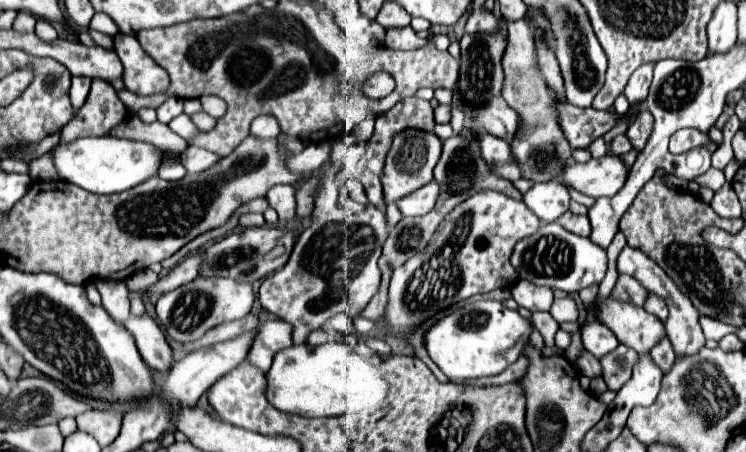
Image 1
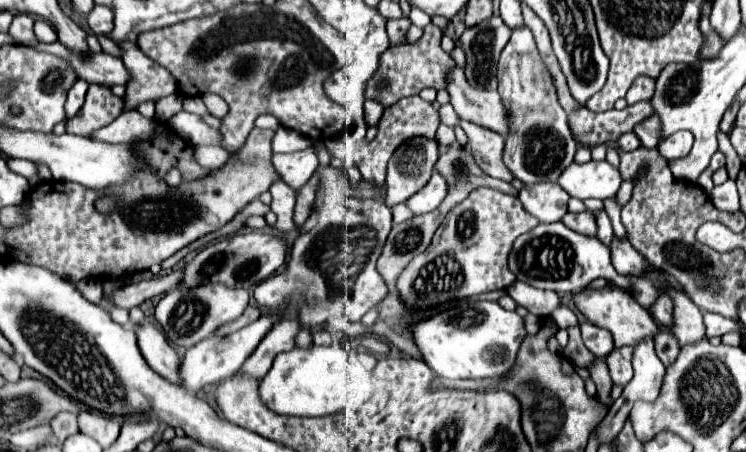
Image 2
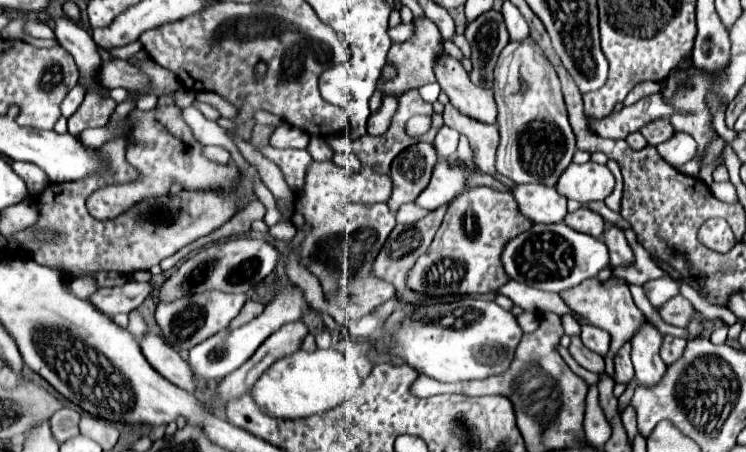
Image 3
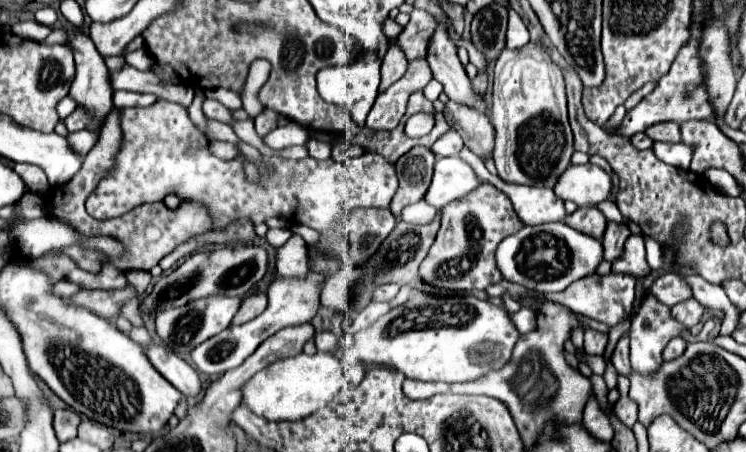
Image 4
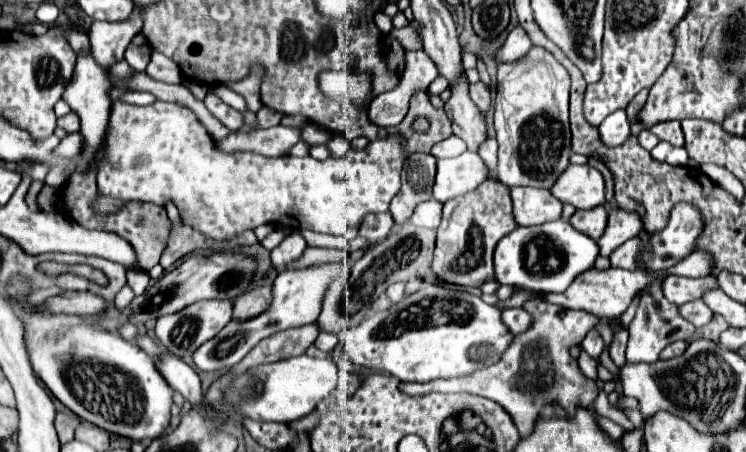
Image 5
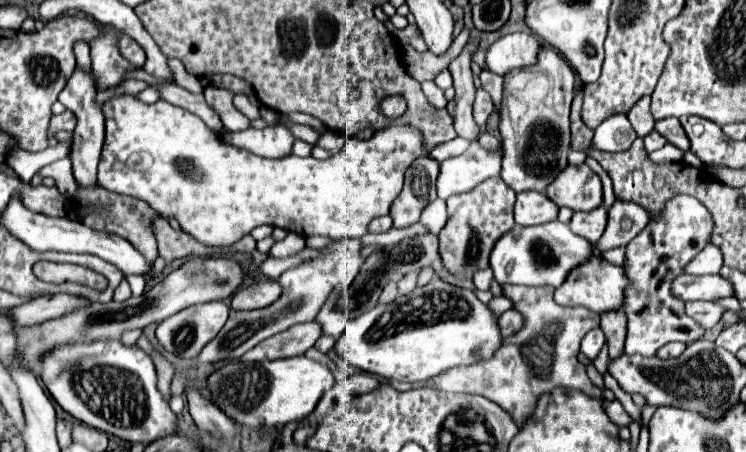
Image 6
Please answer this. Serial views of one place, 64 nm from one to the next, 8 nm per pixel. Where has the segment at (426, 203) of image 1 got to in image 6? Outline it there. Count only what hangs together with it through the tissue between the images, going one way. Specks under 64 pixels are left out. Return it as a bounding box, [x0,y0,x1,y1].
[436,142,502,200]

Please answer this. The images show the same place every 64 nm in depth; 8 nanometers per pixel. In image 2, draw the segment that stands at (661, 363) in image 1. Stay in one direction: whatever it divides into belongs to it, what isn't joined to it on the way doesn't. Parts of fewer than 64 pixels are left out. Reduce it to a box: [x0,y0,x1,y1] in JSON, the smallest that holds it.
[654,332,680,366]

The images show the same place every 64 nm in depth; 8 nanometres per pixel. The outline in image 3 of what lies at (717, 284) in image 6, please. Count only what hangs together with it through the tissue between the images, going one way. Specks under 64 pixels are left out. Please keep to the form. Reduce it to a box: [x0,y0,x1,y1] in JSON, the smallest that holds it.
[644,278,678,306]

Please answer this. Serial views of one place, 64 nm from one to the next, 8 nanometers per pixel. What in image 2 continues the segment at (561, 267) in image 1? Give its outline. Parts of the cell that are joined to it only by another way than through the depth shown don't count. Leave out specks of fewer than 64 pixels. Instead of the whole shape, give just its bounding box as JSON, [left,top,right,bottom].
[508,222,630,292]

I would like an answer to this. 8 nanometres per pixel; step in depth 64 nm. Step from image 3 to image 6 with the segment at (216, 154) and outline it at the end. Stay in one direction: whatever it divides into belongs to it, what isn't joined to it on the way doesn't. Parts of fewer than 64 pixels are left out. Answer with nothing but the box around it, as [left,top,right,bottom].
[222,124,296,158]

